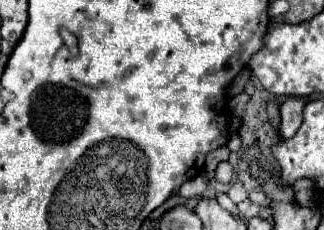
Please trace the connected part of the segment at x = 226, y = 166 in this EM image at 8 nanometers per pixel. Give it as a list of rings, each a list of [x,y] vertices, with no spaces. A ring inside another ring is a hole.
[[[221,162],[219,166],[217,166],[217,170],[215,170],[215,180],[217,182],[223,182],[223,184],[231,184],[231,180],[233,180],[233,166],[231,166],[231,162]]]

